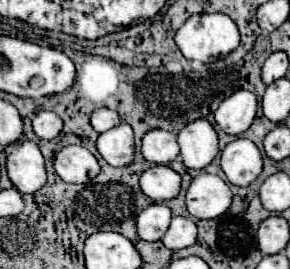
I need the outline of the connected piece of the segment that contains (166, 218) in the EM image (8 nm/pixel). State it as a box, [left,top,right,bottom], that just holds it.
[136,203,172,241]

